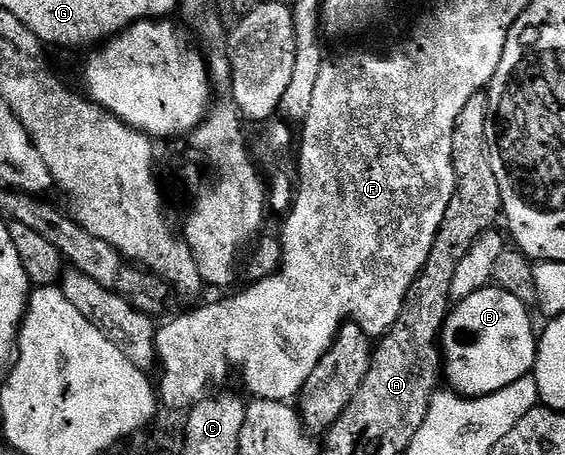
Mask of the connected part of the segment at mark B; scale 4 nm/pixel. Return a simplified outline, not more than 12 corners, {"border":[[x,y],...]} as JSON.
{"border":[[494,286],[458,301],[445,380],[488,396],[535,366],[528,305]]}

